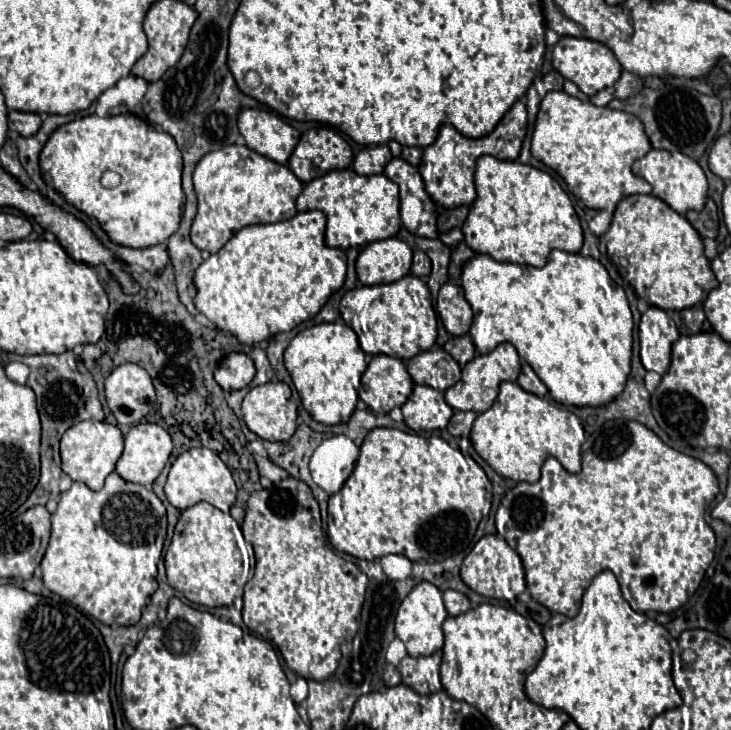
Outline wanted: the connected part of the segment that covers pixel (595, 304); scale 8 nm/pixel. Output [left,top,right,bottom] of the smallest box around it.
[460,250,634,406]

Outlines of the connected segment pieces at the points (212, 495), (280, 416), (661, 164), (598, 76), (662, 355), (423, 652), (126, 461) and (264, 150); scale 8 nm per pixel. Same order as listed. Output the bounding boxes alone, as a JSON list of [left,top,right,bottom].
[[164,448,236,512],[242,382,296,442],[632,150,708,214],[552,36,622,96],[640,306,678,374],[396,582,448,656],[116,424,172,488],[238,108,300,164]]

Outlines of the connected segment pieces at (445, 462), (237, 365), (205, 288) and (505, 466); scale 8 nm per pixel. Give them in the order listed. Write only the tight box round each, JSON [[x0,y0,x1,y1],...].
[[327,428,493,562],[214,354,254,392],[194,210,346,344],[470,382,584,482]]

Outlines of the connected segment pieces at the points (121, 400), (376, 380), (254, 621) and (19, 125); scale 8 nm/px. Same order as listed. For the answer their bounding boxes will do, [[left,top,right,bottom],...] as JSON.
[[104,364,156,424],[358,354,414,412],[241,476,368,680],[8,110,42,136]]

